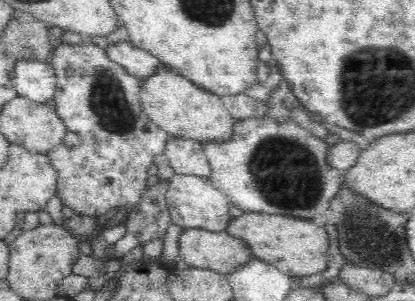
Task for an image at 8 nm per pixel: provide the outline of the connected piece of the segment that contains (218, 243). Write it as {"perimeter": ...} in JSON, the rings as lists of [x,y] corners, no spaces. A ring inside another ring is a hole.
{"perimeter":[[[186,228],[179,236],[179,261],[182,267],[212,269],[213,272],[225,276],[237,267],[251,261],[249,246],[237,237],[233,237],[225,230],[221,232],[207,231],[199,228]]]}

